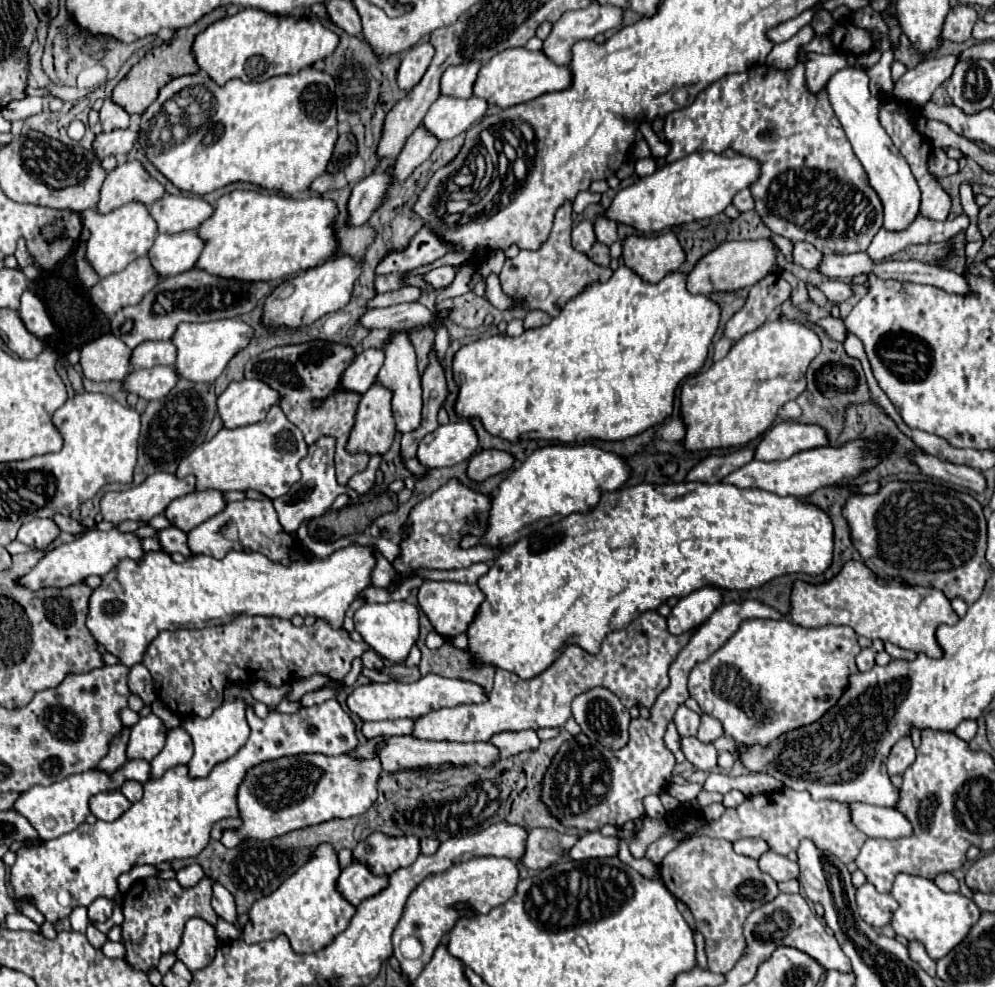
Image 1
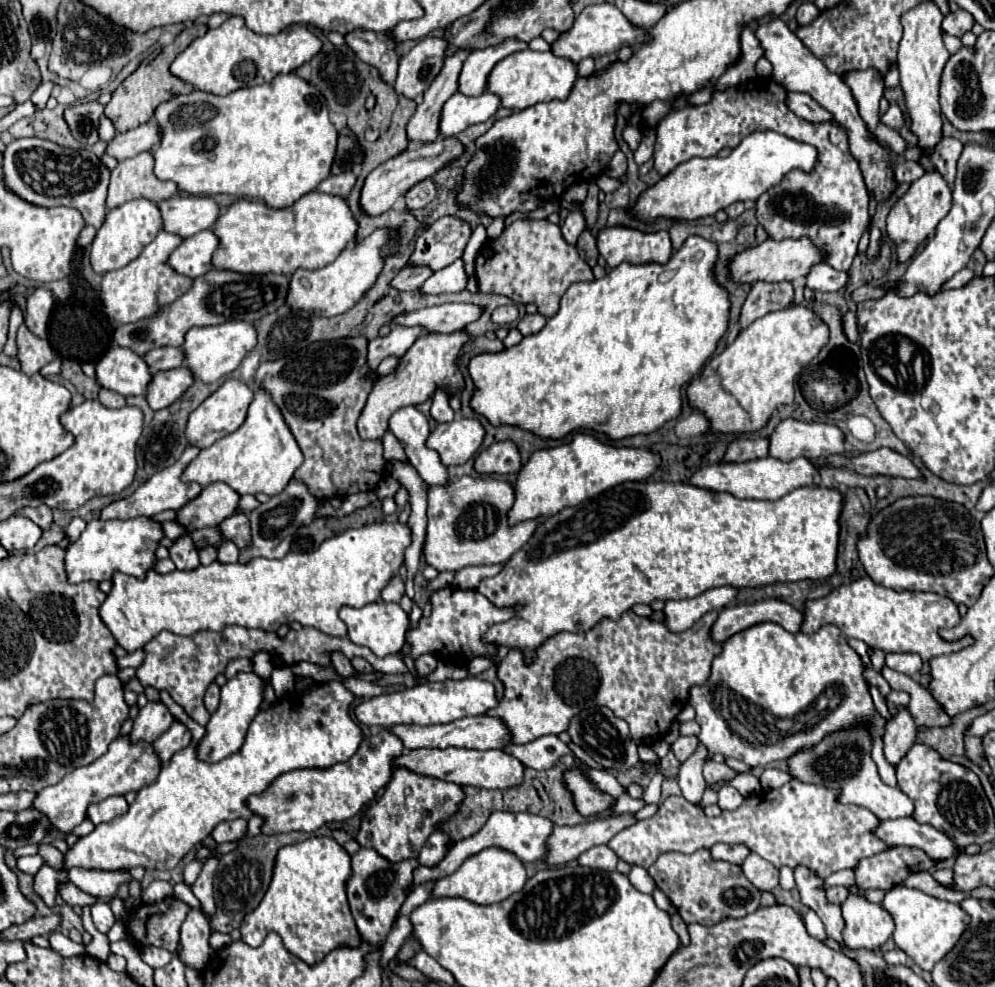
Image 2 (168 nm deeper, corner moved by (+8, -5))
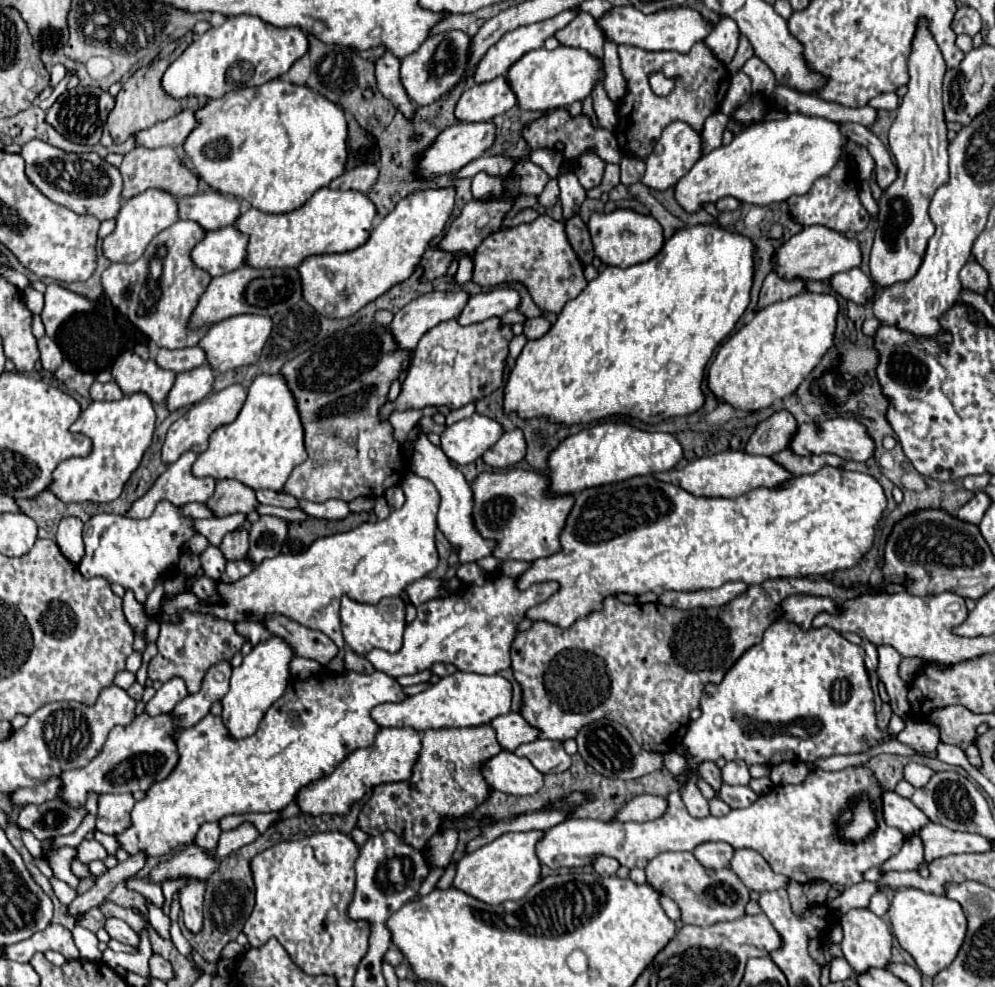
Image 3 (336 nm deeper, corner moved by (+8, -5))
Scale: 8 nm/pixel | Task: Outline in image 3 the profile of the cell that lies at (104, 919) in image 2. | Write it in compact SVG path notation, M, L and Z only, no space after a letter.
M108 917L104 929L108 931L108 935L110 935L112 939L116 939L116 941L120 941L120 943L124 943L124 945L130 945L130 947L134 947L134 949L140 945L140 935L138 935L134 929L130 929L122 919Z

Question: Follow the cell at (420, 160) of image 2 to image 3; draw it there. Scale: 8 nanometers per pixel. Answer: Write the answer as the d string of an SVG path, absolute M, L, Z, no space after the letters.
M460 121L460 123L448 127L446 131L442 131L438 135L434 145L428 151L424 151L424 155L418 161L418 165L422 165L422 173L426 173L426 179L458 171L464 165L468 165L470 161L478 159L486 149L490 149L494 139L496 139L496 125L492 121L480 121L480 123L464 123L464 121Z

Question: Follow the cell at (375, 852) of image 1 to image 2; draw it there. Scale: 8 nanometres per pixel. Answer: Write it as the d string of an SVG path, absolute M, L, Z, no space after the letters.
M396 769L390 783L386 785L384 797L372 803L362 815L362 827L356 841L360 847L374 849L390 863L418 857L418 851L434 831L434 825L438 825L442 817L450 817L450 813L458 809L458 801L462 801L460 785L416 775L408 769Z

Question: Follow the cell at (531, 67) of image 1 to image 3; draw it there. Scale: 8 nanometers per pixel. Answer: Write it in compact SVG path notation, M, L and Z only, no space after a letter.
M560 45L552 51L542 47L526 53L510 67L506 77L518 97L518 107L528 111L552 111L586 99L594 91L596 83L604 81L606 73L604 59L590 55L586 49Z

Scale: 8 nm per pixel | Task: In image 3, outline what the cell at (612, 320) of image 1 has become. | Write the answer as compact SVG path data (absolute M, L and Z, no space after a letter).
M698 223L694 227L676 229L674 235L664 241L664 247L660 249L660 253L652 257L650 261L644 261L640 265L632 265L626 269L606 267L594 281L586 285L586 289L576 299L564 305L564 309L558 313L556 323L544 337L526 343L504 387L506 413L514 413L514 411L516 413L546 413L546 417L554 417L554 421L566 421L566 425L590 423L594 419L602 419L602 417L618 415L626 411L630 417L636 417L644 423L658 423L666 417L692 415L706 401L706 395L702 391L702 381L704 381L706 365L714 353L714 347L718 347L730 335L736 321L742 317L742 313L746 311L750 303L750 289L752 289L752 279L754 279L754 251L756 251L756 245L748 237L738 235L730 229L724 229L718 223Z

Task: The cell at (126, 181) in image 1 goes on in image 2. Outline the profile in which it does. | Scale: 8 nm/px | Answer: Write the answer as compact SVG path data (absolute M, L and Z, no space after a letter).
M140 153L132 159L124 159L112 171L106 209L114 209L130 199L148 199L152 203L160 203L178 193L178 187L172 181L160 181L152 173L154 159L152 155Z

